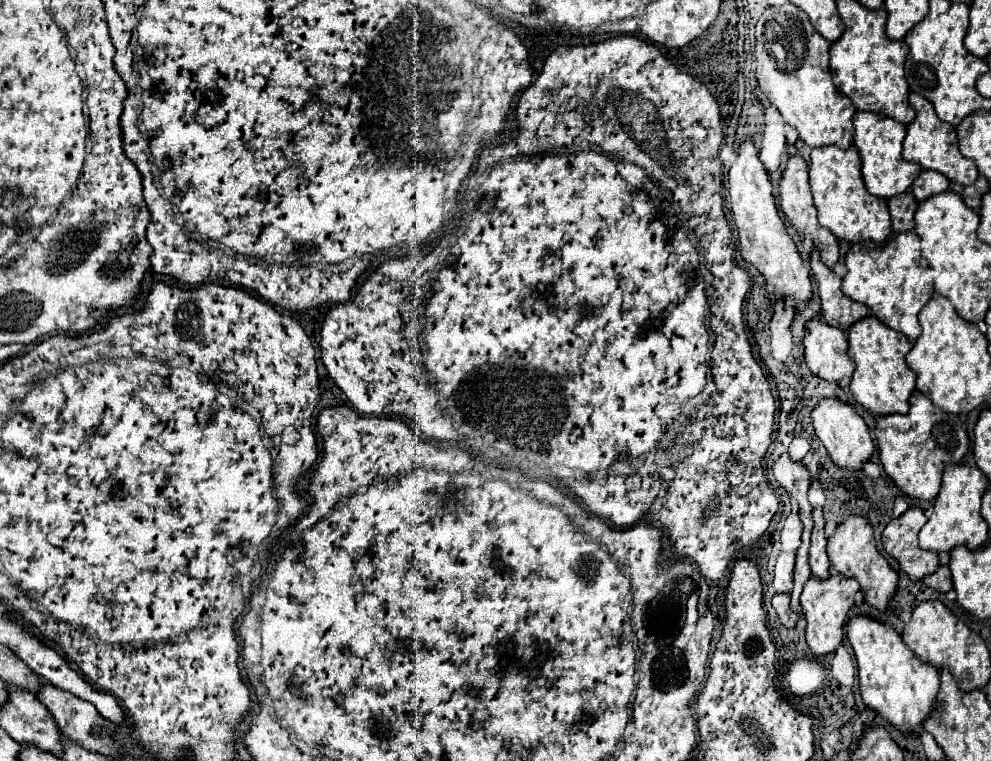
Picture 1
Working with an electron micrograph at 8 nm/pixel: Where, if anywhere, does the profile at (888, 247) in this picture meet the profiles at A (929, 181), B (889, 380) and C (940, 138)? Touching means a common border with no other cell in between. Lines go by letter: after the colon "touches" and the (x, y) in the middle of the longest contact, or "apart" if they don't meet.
A: apart
B: touches (891, 327)
C: apart

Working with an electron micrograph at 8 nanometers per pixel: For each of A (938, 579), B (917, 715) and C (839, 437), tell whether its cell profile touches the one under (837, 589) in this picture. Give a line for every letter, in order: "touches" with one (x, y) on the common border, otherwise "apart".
A: apart
B: touches (844, 626)
C: apart

